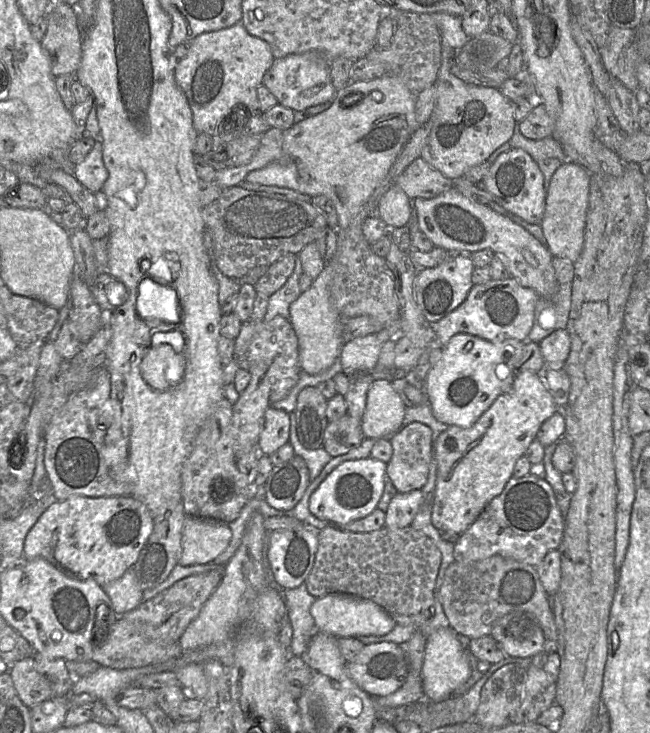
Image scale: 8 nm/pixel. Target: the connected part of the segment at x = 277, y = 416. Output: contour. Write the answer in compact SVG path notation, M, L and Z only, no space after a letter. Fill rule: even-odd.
M268 407L264 414L264 424L260 433L258 448L260 453L267 456L289 442L290 417L289 413Z

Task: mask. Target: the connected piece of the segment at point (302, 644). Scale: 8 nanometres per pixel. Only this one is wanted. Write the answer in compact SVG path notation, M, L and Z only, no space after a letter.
M305 582L294 588L284 589L284 603L292 626L292 655L301 656L306 651L311 637L319 631L310 613L315 599L308 592Z

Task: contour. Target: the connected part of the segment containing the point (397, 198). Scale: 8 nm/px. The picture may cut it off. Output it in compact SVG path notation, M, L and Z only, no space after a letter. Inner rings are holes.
M394 183L380 198L374 215L378 215L390 228L407 225L412 213L411 201L402 188Z

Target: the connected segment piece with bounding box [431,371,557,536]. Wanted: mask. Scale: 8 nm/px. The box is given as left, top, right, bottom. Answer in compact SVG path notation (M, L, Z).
M536 372L516 374L512 388L499 395L491 406L470 427L450 425L436 443L437 476L431 521L441 533L462 535L476 521L492 499L501 494L513 475L517 460L524 455L541 425L551 417L557 406L545 381Z

